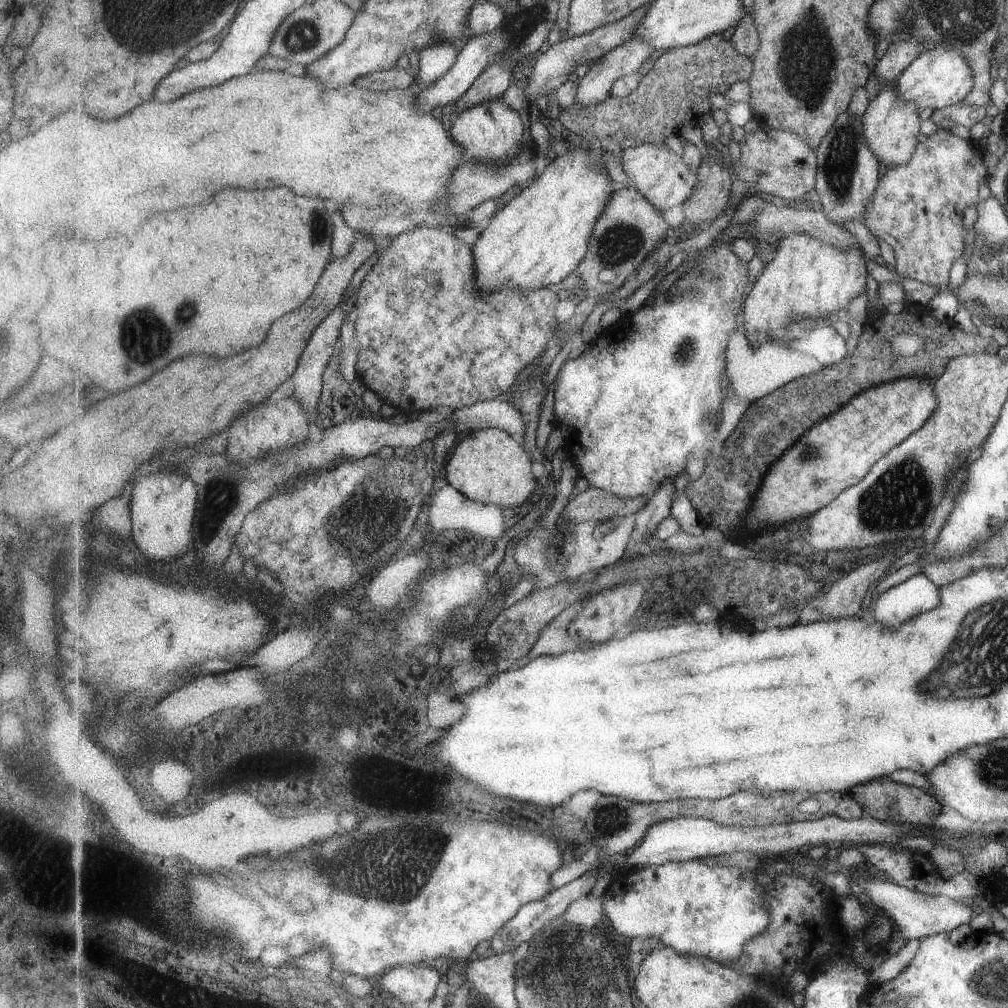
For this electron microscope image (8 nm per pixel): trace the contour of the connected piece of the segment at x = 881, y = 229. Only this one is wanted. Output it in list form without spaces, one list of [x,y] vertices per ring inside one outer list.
[[[937,128],[927,136],[924,142],[918,143],[913,155],[909,158],[909,162],[887,167],[885,174],[881,177],[880,183],[877,184],[877,191],[875,192],[873,202],[865,208],[867,214],[863,216],[862,222],[875,237],[879,238],[879,240],[885,241],[893,249],[893,253],[895,254],[894,272],[897,275],[900,275],[902,278],[921,282],[928,286],[935,286],[937,289],[947,288],[951,265],[955,261],[958,261],[963,255],[963,236],[961,236],[961,234],[963,234],[963,230],[961,230],[963,210],[965,210],[967,206],[971,206],[971,204],[976,205],[979,203],[979,198],[977,198],[977,194],[979,194],[979,182],[983,182],[985,178],[987,178],[987,170],[985,170],[985,166],[983,166],[983,160],[981,160],[979,148],[977,148],[977,146],[973,148],[973,144],[969,144],[967,140],[949,134],[945,128]]]

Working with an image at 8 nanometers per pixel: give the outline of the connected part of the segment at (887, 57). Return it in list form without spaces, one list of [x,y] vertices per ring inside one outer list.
[[[913,38],[889,45],[873,72],[880,87],[892,83],[921,54],[924,45],[925,42]]]

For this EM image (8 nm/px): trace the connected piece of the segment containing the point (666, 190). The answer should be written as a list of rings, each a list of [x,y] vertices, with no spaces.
[[[644,143],[624,150],[622,166],[632,186],[635,186],[659,212],[667,212],[679,204],[686,203],[697,190],[698,172],[693,173],[683,162],[681,154],[673,148]]]

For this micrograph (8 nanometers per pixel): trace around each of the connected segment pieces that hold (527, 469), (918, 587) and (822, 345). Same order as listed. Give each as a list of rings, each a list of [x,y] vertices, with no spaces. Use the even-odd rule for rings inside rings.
[[[499,429],[471,431],[450,456],[445,465],[447,480],[470,500],[497,507],[521,506],[536,494],[538,475],[533,473],[531,456],[519,438]]]
[[[923,573],[873,597],[873,616],[882,626],[897,626],[939,604],[939,590]]]
[[[826,323],[815,326],[803,337],[793,338],[789,333],[784,335],[785,337],[773,338],[770,342],[787,350],[815,356],[823,368],[833,366],[847,356],[847,340]]]

